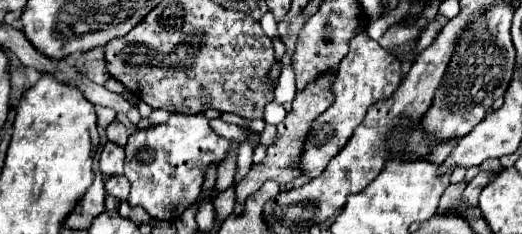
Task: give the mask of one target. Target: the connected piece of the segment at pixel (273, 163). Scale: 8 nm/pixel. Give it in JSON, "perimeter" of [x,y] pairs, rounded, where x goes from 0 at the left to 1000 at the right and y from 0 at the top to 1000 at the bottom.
{"perimeter":[[[613,342],[613,359],[598,359],[598,376],[590,376],[590,393],[571,393],[563,436],[559,436],[559,479],[548,487],[544,521],[533,530],[533,573],[525,615],[510,641],[510,675],[494,701],[483,709],[483,726],[475,735],[475,752],[448,795],[452,821],[452,880],[448,880],[448,915],[460,915],[467,897],[467,863],[479,829],[487,829],[506,778],[525,769],[536,795],[556,786],[563,761],[575,752],[575,718],[567,718],[567,684],[575,684],[575,650],[579,650],[579,615],[590,581],[590,547],[598,504],[613,496],[613,479],[621,479],[628,462],[628,444],[636,444],[636,393],[632,393],[636,342]]]}

